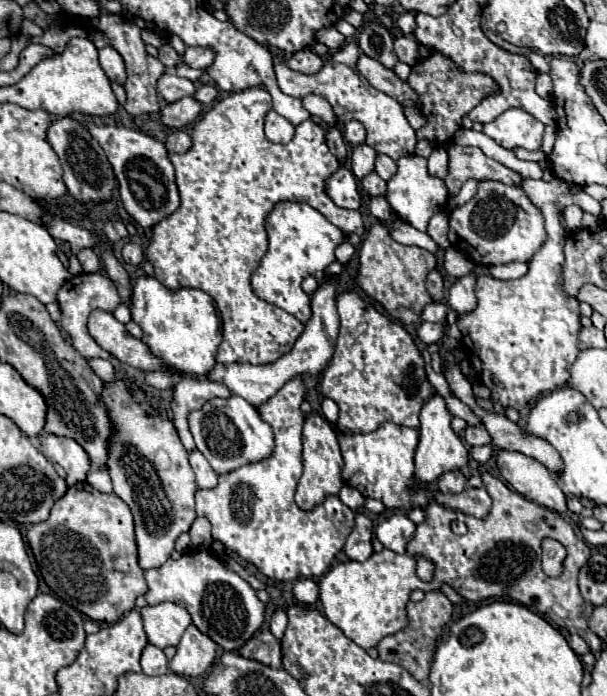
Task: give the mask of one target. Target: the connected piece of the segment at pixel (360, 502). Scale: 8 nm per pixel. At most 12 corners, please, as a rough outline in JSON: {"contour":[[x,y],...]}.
{"contour":[[342,487],[340,501],[358,511],[364,507],[364,497],[352,487]]}

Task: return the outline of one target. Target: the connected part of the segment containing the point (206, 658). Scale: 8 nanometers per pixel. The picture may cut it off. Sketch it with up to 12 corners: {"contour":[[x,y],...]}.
{"contour":[[190,625],[170,671],[198,677],[210,669],[218,645]]}

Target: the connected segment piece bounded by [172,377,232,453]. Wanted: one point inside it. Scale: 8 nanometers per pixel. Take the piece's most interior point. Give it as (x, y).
(191, 394)

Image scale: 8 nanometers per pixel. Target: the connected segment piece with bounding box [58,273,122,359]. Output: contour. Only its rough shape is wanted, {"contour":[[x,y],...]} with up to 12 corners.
{"contour":[[80,273],[58,291],[60,325],[86,359],[110,359],[88,333],[90,311],[122,303],[102,273]]}

